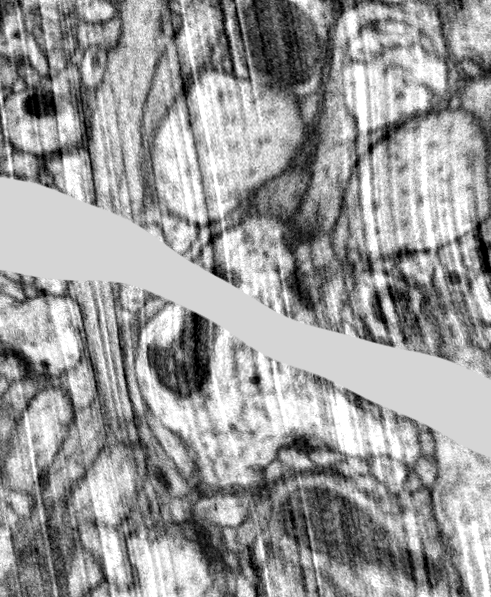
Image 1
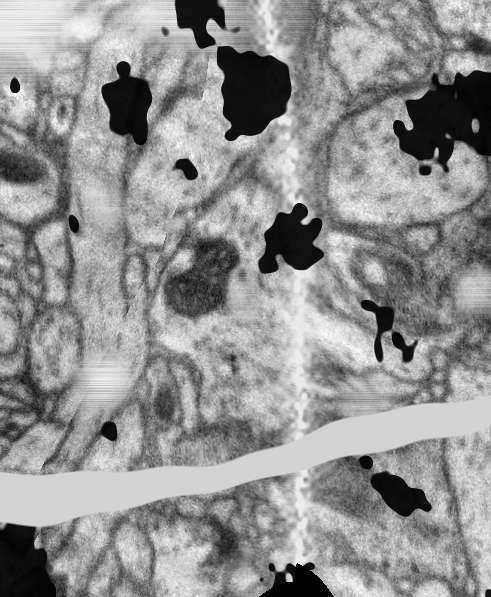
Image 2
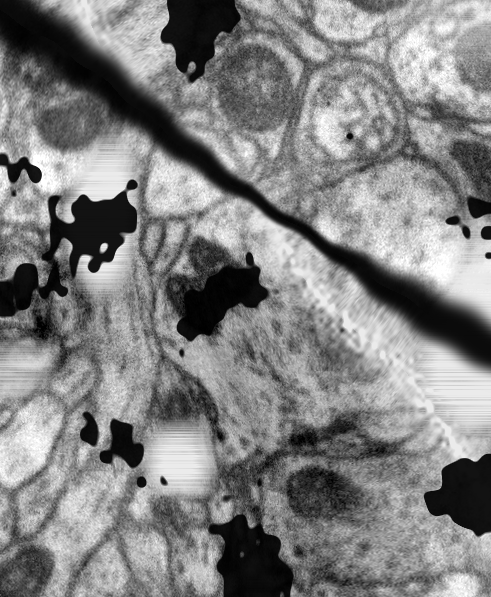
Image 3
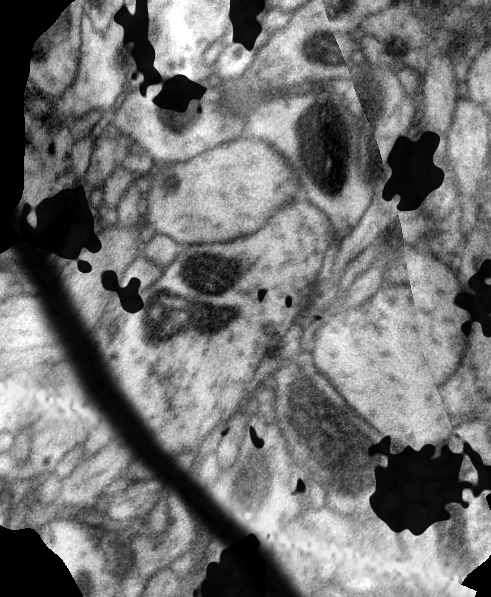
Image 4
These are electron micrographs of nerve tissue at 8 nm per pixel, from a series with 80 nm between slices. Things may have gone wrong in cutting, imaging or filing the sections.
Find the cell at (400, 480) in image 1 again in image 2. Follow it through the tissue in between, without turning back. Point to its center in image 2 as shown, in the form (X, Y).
(385, 386)

